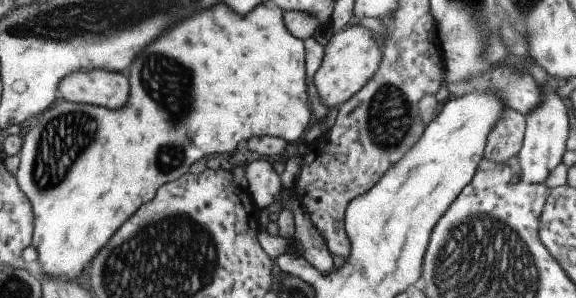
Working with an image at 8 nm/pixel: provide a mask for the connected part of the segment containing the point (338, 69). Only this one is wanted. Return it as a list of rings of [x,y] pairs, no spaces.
[[[350,22],[350,27],[333,33],[323,46],[323,57],[320,66],[312,77],[314,89],[324,106],[332,110],[346,103],[354,93],[364,87],[364,84],[374,75],[380,65],[382,51],[376,47],[374,37],[366,27]]]

